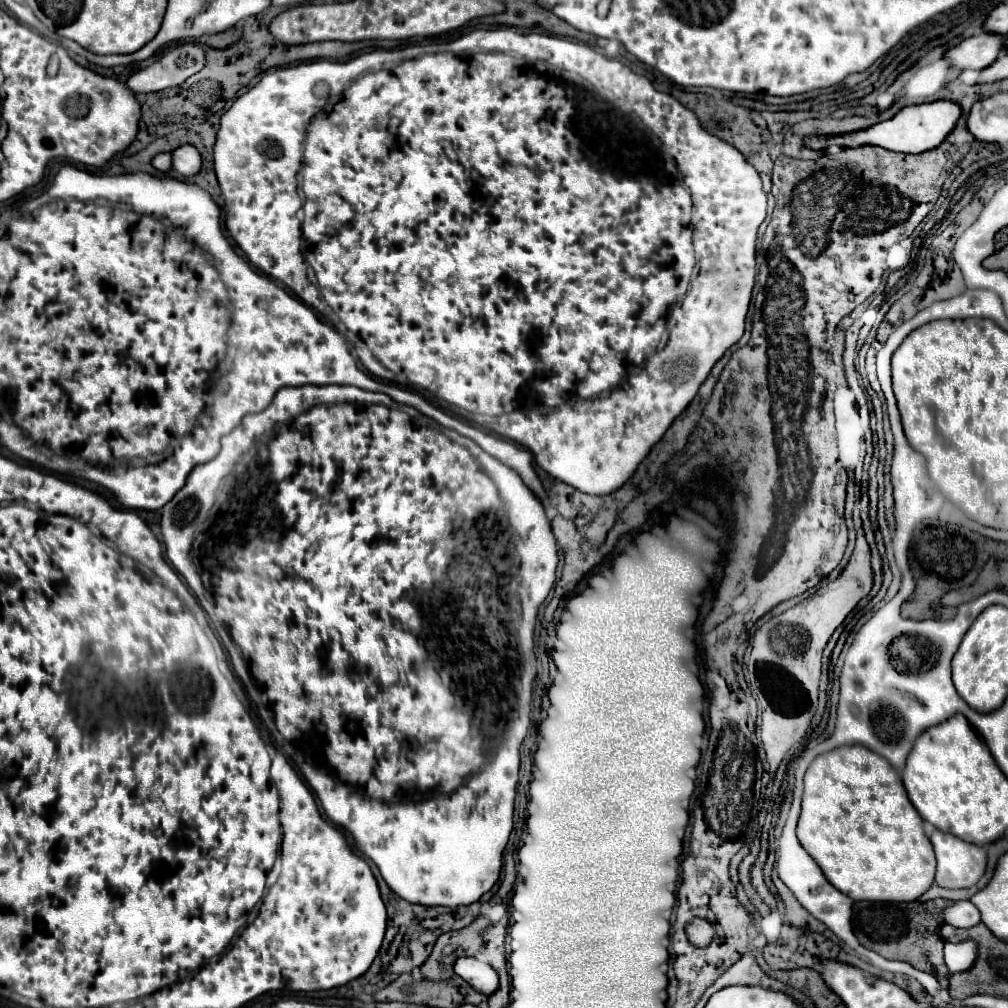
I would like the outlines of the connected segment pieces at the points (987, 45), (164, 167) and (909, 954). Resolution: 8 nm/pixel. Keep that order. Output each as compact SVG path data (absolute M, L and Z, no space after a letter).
M980 33L948 49L944 57L948 59L952 69L980 71L988 67L998 57L998 53L1002 53L1002 37L992 33Z
M158 153L158 155L152 159L152 167L154 167L158 173L168 173L170 167L172 167L172 157L170 157L170 153Z
M936 899L928 903L912 901L912 903L854 903L854 915L852 915L852 927L858 937L858 941L878 951L886 959L900 959L916 969L932 973L942 987L948 987L948 969L942 957L944 941L938 937L938 927L944 921L944 909L952 905L952 901Z

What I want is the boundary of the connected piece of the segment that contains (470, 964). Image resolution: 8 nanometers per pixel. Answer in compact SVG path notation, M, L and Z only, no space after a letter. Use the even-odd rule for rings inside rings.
M460 957L454 965L454 971L464 981L468 981L468 985L472 985L472 989L484 993L486 997L490 997L498 989L498 973L490 965L480 963L474 957Z

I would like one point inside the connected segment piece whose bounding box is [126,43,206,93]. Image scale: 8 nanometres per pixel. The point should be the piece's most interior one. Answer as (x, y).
(177, 64)

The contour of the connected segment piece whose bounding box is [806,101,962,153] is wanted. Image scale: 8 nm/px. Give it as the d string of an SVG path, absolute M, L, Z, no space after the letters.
M932 101L932 103L920 103L920 105L906 105L892 119L876 123L866 131L848 133L842 137L810 137L810 139L806 139L806 145L812 149L822 149L822 151L832 153L836 149L848 147L852 141L860 141L866 145L884 147L888 151L924 153L924 151L936 149L950 135L950 131L956 127L960 115L962 115L962 107L954 101Z

